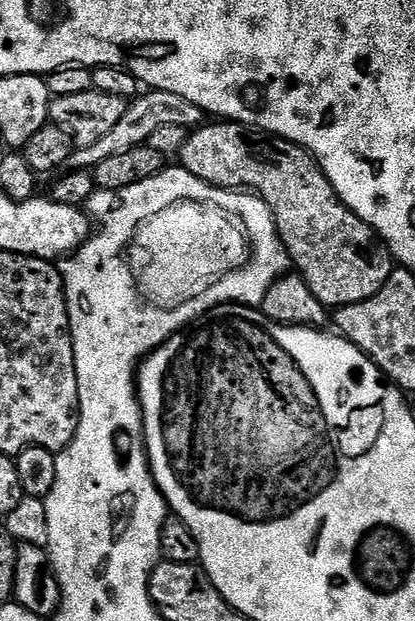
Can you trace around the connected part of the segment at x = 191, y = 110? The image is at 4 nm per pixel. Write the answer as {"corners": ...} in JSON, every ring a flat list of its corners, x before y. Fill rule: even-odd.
{"corners":[[147,90,139,94,127,106,124,117,120,117,116,129,111,129,96,145,79,147,71,155,69,166,74,169,93,169,100,165,100,161,108,161,108,157,116,157,116,153,129,153,130,150,143,146,156,129,161,129,163,125,180,125,187,129,197,129,207,122,207,112,200,110,192,101,184,101,184,97,176,97,176,93,164,93,163,91]]}

